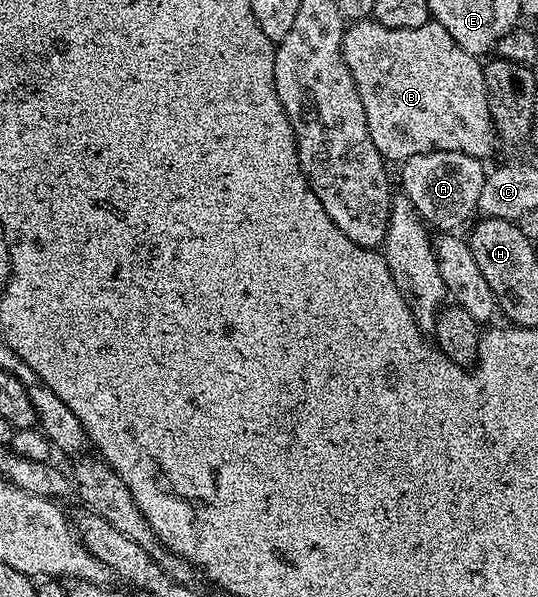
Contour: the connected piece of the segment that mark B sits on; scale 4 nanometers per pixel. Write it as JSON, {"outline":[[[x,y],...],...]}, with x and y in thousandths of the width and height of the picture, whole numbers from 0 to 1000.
{"outline":[[[693,30],[662,34],[643,42],[638,95],[641,111],[649,111],[649,124],[656,124],[656,137],[667,146],[686,231],[714,270],[747,271],[764,260],[807,251],[855,253],[896,270],[924,248],[920,209],[913,206],[898,136],[898,107],[851,80],[820,42],[796,37],[760,50],[738,50],[708,44]]]}

